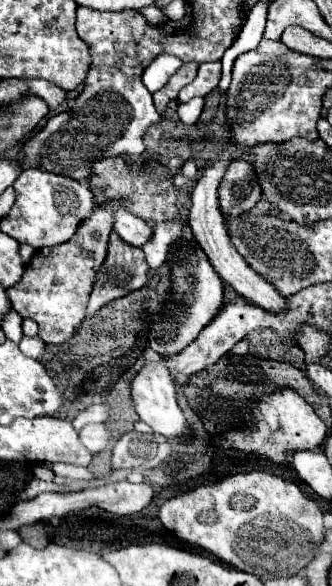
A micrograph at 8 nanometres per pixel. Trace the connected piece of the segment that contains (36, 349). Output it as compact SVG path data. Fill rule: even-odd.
M24 336L22 340L20 340L20 350L22 350L22 354L26 354L26 356L32 356L32 358L40 358L42 354L44 354L44 342L42 342L42 338L38 338L38 336L34 336L34 338L28 338L28 336Z

